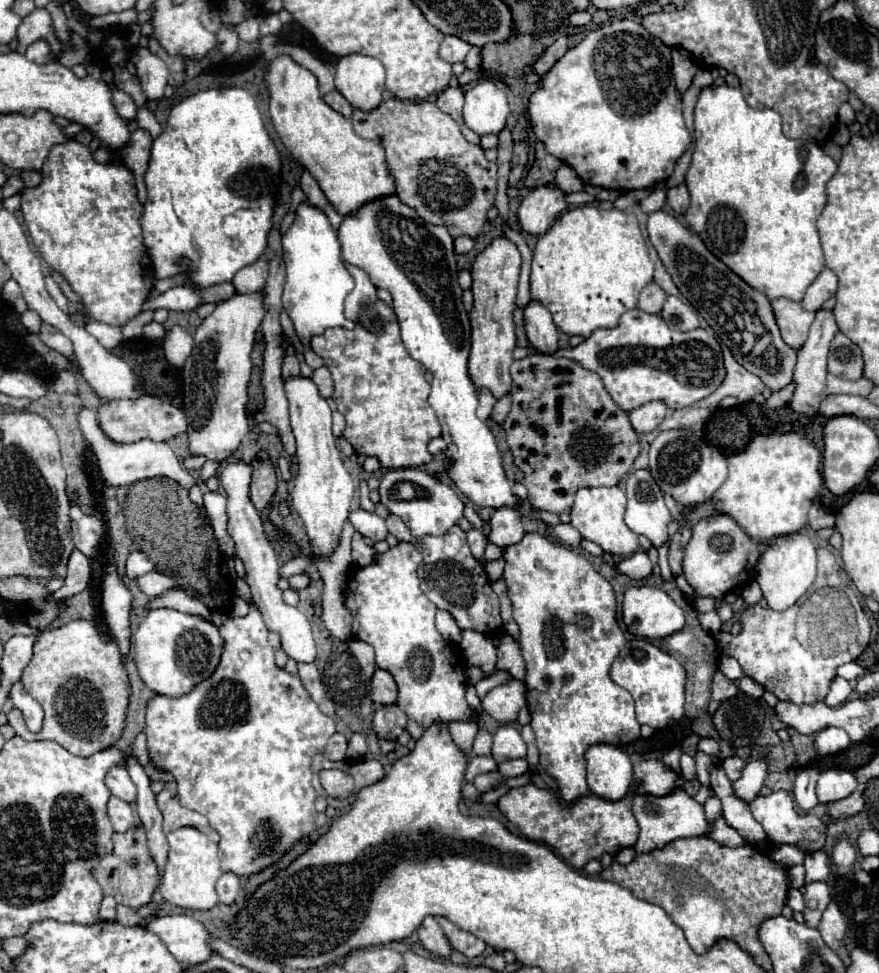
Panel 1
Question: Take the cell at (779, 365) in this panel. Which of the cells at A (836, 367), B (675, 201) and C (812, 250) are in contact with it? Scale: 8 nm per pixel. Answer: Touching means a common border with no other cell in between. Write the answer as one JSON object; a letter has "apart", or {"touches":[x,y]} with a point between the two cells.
{"A":"apart","B":{"touches":[674,214]},"C":{"touches":[724,262]}}

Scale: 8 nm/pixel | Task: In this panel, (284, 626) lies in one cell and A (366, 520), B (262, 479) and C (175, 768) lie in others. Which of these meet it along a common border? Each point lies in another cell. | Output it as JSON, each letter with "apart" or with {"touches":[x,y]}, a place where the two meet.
{"A":"apart","B":{"touches":[249,490]},"C":{"touches":[261,615]}}

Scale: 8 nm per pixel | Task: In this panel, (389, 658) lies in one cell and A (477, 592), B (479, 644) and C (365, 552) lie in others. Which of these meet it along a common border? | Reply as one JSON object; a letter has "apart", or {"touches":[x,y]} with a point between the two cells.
{"A":{"touches":[418,572]},"B":{"touches":[461,658]},"C":{"touches":[367,564]}}

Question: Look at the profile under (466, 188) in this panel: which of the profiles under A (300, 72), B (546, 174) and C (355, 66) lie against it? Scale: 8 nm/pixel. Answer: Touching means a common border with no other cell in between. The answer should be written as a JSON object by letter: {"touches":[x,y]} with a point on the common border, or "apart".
{"A":{"touches":[382,150]},"B":"apart","C":{"touches":[371,110]}}

